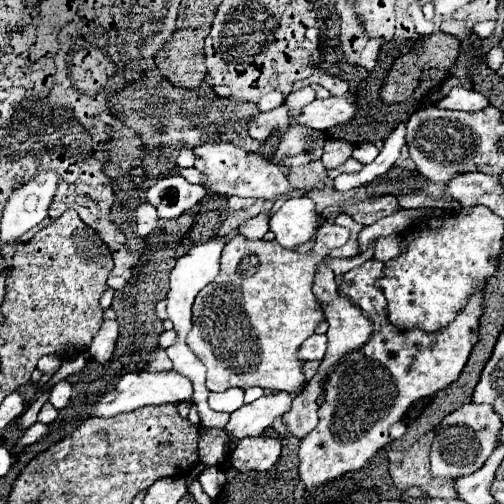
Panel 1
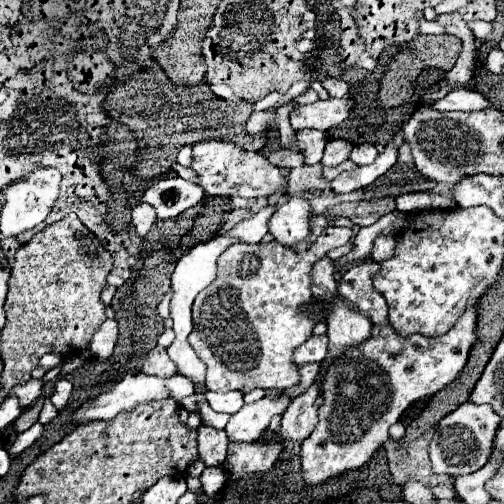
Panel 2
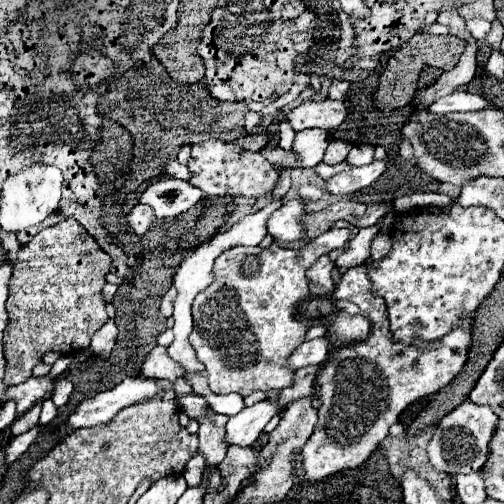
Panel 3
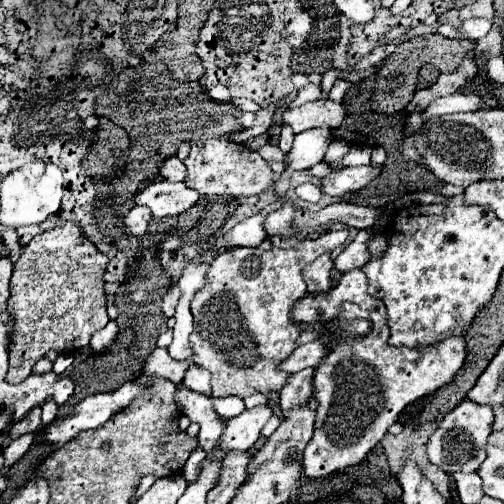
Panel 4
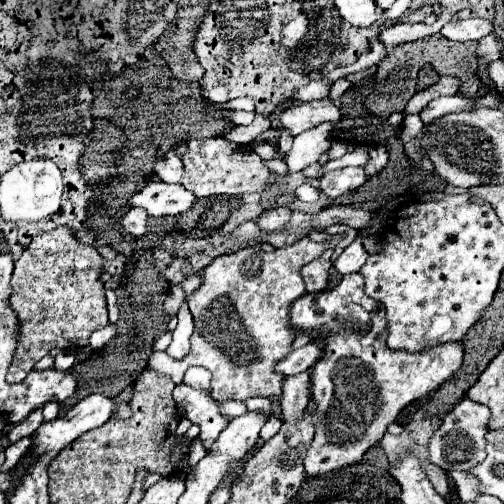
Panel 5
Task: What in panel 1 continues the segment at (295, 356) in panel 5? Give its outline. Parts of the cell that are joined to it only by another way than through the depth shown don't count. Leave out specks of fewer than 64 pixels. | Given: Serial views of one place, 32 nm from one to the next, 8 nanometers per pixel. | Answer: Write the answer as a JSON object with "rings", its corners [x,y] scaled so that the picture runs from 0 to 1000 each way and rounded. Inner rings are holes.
{"rings":[[[619,663],[591,694],[591,710],[599,718],[611,718],[611,714],[639,714],[643,702],[647,702],[647,667],[635,667],[635,663]]]}

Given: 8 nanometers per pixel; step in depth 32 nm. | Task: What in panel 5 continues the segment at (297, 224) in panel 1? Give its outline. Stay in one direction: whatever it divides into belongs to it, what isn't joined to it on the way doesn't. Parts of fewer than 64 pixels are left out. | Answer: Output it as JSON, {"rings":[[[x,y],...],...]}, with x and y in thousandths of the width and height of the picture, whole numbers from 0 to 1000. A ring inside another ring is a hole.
{"rings":[[[571,409],[532,413],[512,429],[512,448],[516,448],[516,456],[544,460],[544,456],[556,456],[575,437],[575,429],[579,429],[579,421]]]}

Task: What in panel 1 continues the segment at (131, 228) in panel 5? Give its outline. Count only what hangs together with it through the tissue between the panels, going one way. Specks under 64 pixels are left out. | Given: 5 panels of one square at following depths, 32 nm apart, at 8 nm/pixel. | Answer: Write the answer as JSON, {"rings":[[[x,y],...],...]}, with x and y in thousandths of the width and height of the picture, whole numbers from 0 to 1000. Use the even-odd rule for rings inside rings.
{"rings":[[[278,405],[278,409],[270,413],[270,440],[278,444],[274,464],[294,468],[294,464],[302,460],[302,452],[306,452],[310,440],[313,440],[313,425],[310,425],[310,417],[302,413],[302,405]]]}

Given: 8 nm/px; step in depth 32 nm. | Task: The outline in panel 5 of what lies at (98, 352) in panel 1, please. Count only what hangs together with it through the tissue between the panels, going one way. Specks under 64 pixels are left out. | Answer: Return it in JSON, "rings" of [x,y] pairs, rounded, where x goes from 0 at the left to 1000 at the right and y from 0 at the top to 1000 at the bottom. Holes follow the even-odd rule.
{"rings":[[[214,643],[210,651],[198,651],[198,655],[190,655],[190,659],[179,667],[179,687],[183,687],[187,694],[202,690],[202,687],[210,687],[210,683],[218,679],[218,671],[222,671],[226,663],[230,663],[230,647]]]}

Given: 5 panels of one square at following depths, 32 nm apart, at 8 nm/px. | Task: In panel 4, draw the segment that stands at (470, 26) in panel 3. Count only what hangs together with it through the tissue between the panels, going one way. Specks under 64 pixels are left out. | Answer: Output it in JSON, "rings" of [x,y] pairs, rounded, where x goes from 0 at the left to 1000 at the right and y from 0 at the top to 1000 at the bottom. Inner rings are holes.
{"rings":[[[937,36],[937,40],[921,40],[913,56],[901,56],[897,48],[881,48],[873,52],[873,67],[885,75],[913,75],[913,79],[952,79],[960,75],[976,56],[972,40],[960,36]]]}

